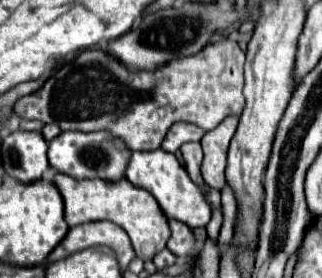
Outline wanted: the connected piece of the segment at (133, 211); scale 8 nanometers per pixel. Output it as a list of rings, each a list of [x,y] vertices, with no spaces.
[[[56,174],[54,184],[58,186],[62,198],[64,198],[64,218],[68,226],[78,226],[84,222],[96,222],[96,220],[110,220],[126,230],[130,236],[132,248],[138,258],[152,260],[156,252],[162,252],[166,248],[166,242],[170,238],[168,218],[164,212],[160,212],[156,200],[148,196],[148,192],[140,188],[132,188],[128,180],[118,182],[106,182],[106,180],[76,180],[68,174]]]

